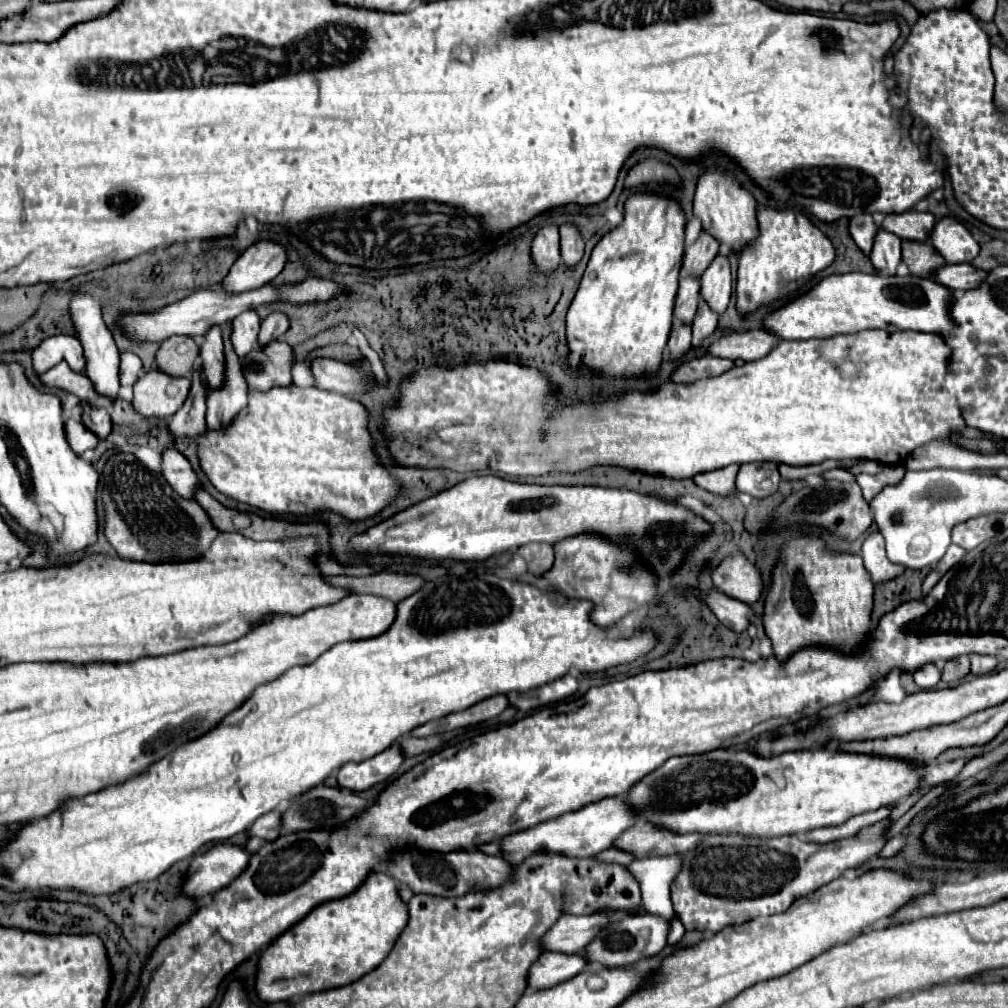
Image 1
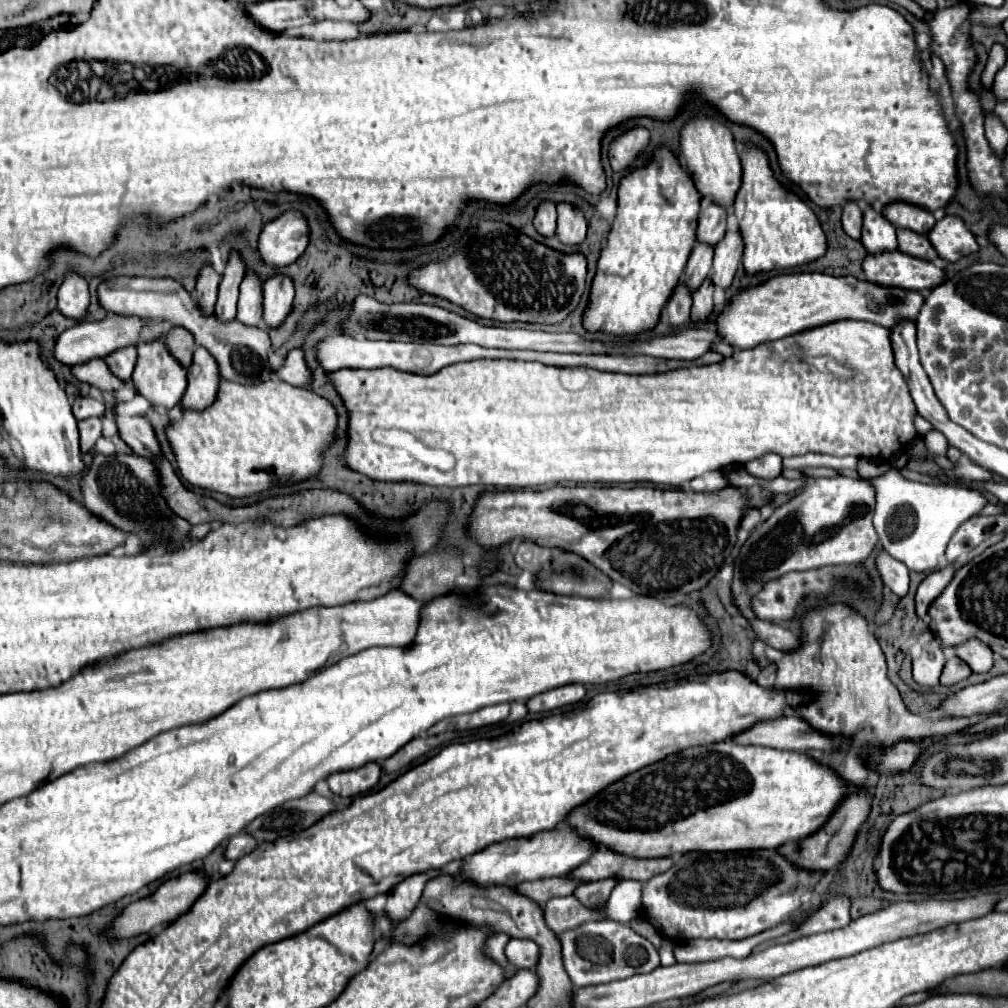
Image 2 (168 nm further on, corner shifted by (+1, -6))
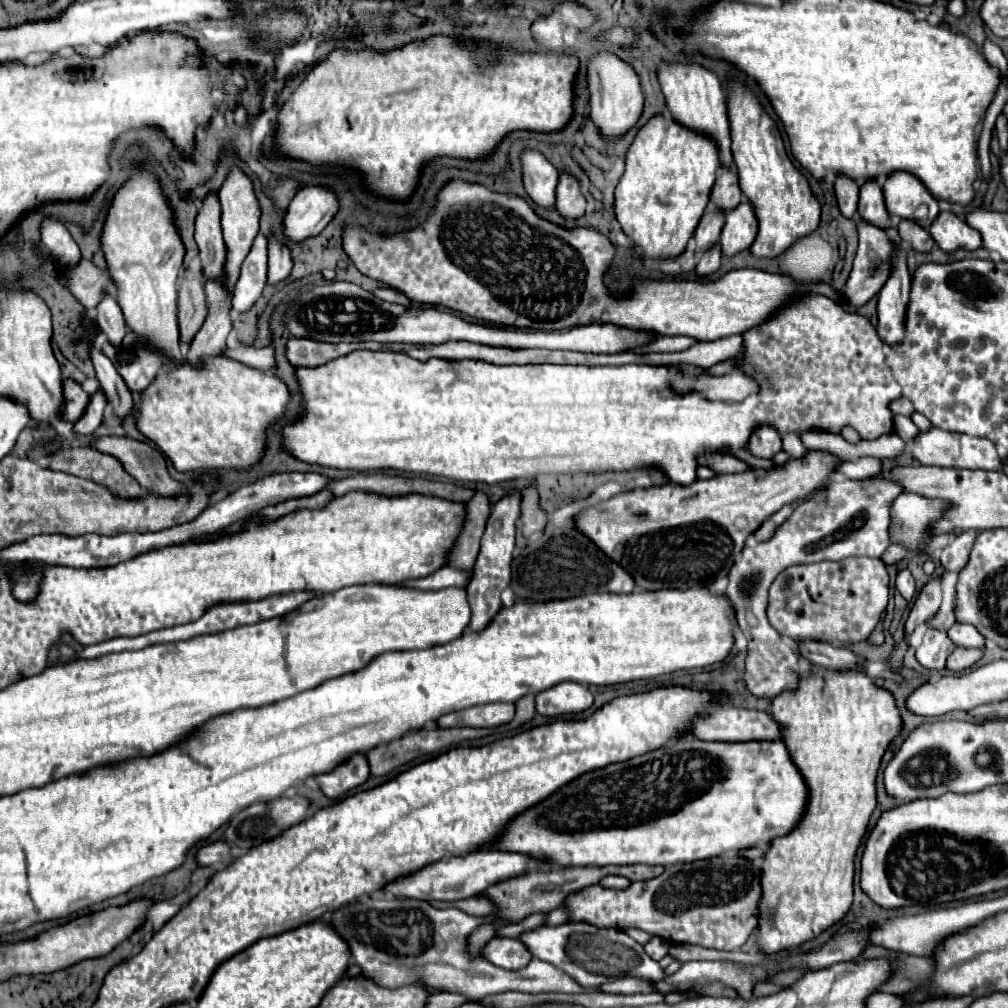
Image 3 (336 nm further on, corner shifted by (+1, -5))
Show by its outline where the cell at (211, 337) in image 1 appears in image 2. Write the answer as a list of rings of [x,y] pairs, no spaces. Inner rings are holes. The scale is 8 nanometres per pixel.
[[[205,264],[205,266],[199,270],[197,286],[195,286],[195,296],[197,296],[199,308],[201,308],[205,314],[211,314],[211,312],[213,312],[213,306],[215,306],[215,300],[217,300],[219,282],[221,282],[221,276],[219,276],[219,272],[213,268],[213,264]]]

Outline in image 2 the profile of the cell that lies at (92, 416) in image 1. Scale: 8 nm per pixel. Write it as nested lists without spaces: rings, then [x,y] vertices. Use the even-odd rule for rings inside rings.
[[[75,396],[73,398],[73,414],[75,418],[101,418],[103,416],[103,402],[91,398],[91,396]]]

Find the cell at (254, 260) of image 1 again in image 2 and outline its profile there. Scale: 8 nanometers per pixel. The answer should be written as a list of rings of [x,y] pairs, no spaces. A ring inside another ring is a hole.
[[[287,210],[273,222],[267,222],[259,236],[259,252],[261,252],[263,260],[275,268],[293,264],[305,252],[307,246],[309,246],[309,224],[299,210]]]

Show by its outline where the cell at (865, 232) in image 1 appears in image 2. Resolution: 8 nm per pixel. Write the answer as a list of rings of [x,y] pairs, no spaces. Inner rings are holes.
[[[845,204],[845,208],[843,208],[843,216],[841,216],[841,222],[843,222],[843,230],[845,230],[851,238],[859,240],[859,236],[861,236],[863,212],[859,210],[857,204]]]

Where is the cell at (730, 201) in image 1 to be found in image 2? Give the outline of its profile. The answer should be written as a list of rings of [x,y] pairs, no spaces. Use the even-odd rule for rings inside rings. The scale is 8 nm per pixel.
[[[695,116],[681,128],[681,152],[685,156],[687,170],[691,172],[697,190],[703,196],[711,196],[713,202],[731,208],[735,194],[741,186],[741,160],[735,150],[735,140],[727,124],[717,116]]]

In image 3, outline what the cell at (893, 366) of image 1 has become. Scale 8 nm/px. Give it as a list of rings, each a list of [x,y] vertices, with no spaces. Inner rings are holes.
[[[811,295],[811,299],[803,299],[799,307],[791,307],[791,311],[783,311],[779,319],[771,319],[767,327],[755,327],[755,331],[747,331],[743,335],[743,355],[739,361],[727,359],[721,361],[709,369],[705,369],[711,377],[723,377],[731,371],[737,371],[741,375],[751,377],[759,385],[759,393],[749,395],[745,401],[711,401],[699,391],[691,391],[685,395],[677,395],[677,391],[671,391],[671,383],[681,377],[681,371],[677,367],[653,367],[653,365],[619,365],[619,367],[587,367],[587,365],[553,365],[553,363],[529,363],[529,365],[495,365],[479,359],[463,359],[463,361],[443,361],[443,359],[429,359],[429,361],[417,361],[405,353],[393,353],[393,351],[353,351],[351,355],[333,359],[331,363],[325,363],[323,367],[315,369],[297,369],[297,381],[301,385],[301,393],[305,397],[305,413],[303,417],[287,425],[283,429],[283,445],[285,449],[295,455],[297,459],[305,463],[317,463],[323,467],[335,467],[335,469],[351,469],[351,471],[387,471],[395,469],[401,473],[411,475],[435,475],[445,477],[455,483],[489,483],[497,485],[503,481],[517,481],[517,479],[533,479],[537,475],[545,473],[607,473],[607,471],[633,471],[633,469],[659,469],[669,483],[687,485],[695,481],[695,467],[699,465],[697,459],[703,453],[725,449],[743,449],[749,445],[749,439],[755,429],[767,425],[773,427],[779,435],[795,433],[803,435],[807,431],[825,431],[839,435],[841,429],[853,427],[861,439],[877,439],[885,433],[891,433],[893,429],[893,413],[889,409],[891,401],[901,399],[903,391],[901,385],[895,381],[891,367],[885,361],[883,353],[883,341],[877,337],[875,327],[869,323],[869,319],[851,313],[843,309],[837,303],[831,303],[831,299],[821,299],[819,295]]]

